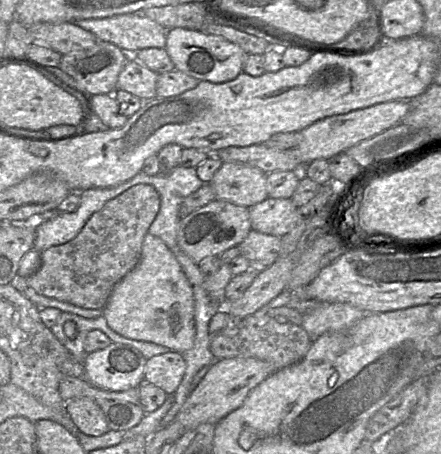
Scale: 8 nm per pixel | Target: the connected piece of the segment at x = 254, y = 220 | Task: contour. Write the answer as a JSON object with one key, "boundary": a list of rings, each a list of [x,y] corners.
{"boundary":[[[266,198],[249,208],[251,230],[281,238],[294,227],[297,210],[291,198]]]}

